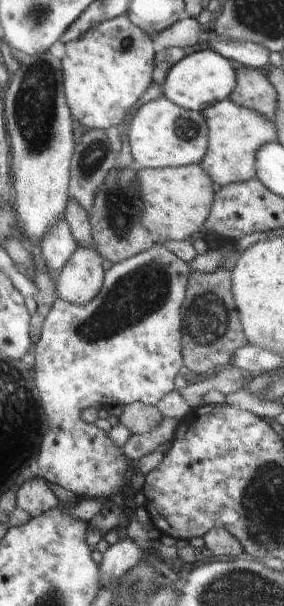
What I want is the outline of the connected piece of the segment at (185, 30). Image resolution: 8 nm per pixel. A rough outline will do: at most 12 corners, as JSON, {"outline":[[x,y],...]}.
{"outline":[[185,16],[158,34],[164,49],[199,45],[205,28]]}

